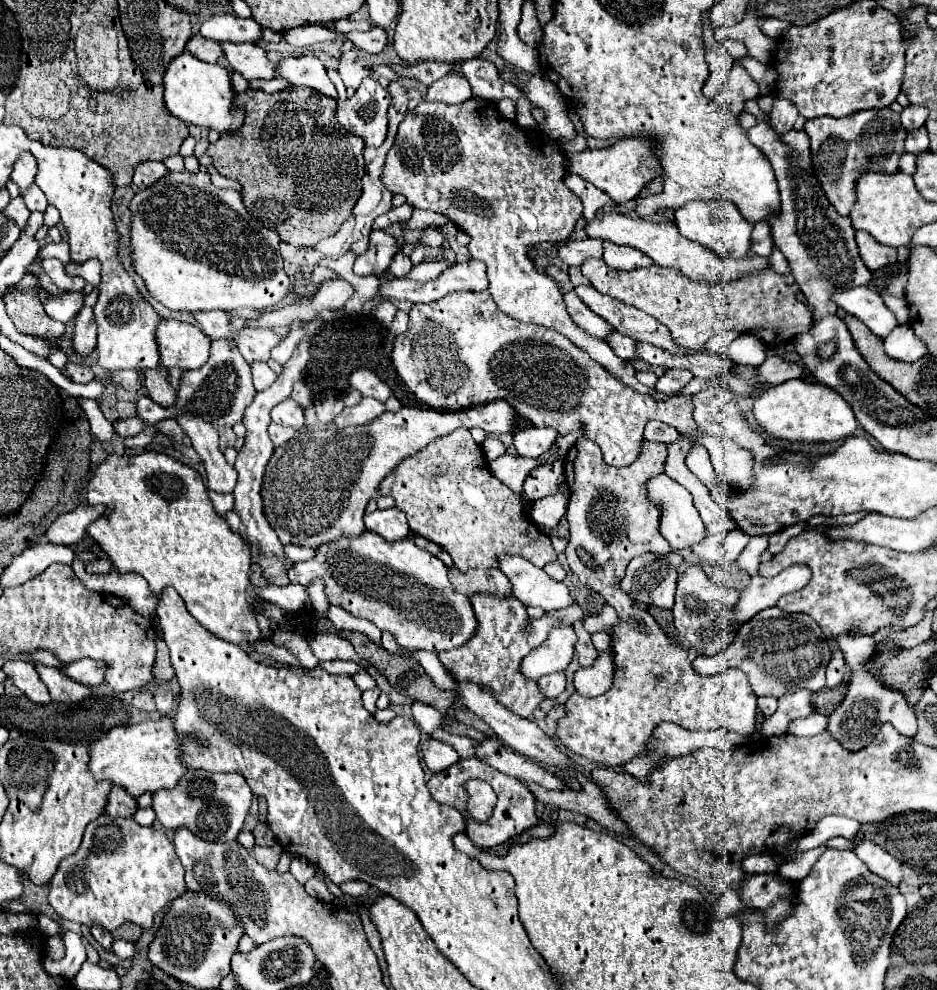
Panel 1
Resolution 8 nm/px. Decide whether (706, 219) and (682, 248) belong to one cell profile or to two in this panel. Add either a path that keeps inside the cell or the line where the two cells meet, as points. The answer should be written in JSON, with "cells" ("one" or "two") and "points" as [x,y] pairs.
{"cells":"two","points":[[673,222],[686,239],[699,243],[713,254],[719,255],[722,259],[743,259],[751,253]]}

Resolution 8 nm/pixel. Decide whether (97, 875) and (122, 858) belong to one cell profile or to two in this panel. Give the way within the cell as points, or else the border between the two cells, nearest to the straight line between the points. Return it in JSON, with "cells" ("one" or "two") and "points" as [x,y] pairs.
{"cells":"one","points":[[109,864]]}

